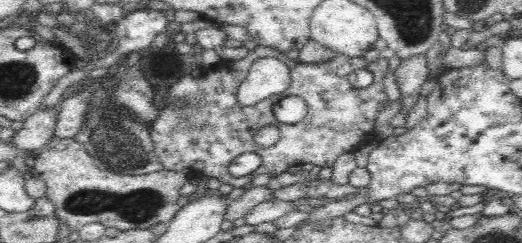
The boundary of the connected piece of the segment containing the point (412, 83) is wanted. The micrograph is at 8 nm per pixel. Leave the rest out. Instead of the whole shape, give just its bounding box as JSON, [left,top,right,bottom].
[396,53,431,97]

